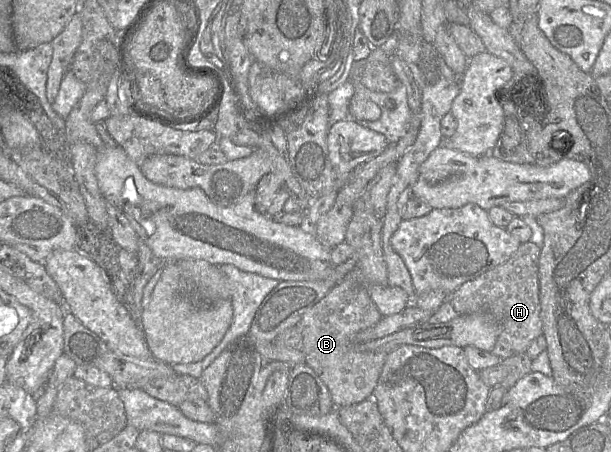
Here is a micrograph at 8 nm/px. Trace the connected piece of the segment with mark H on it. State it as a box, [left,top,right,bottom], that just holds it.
[446,241,543,360]

